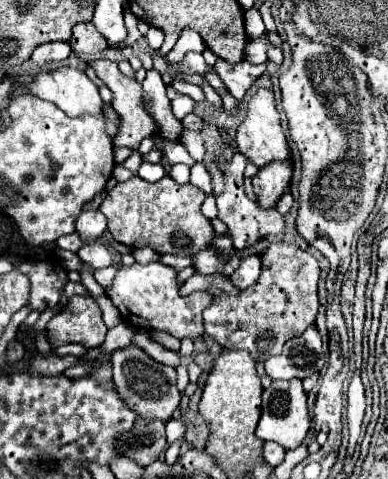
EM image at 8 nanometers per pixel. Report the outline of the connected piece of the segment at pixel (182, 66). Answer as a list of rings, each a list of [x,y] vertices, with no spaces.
[[[187,53],[187,57],[183,59],[183,63],[177,63],[177,65],[169,65],[173,71],[181,71],[181,73],[187,73],[187,75],[193,75],[193,73],[201,73],[205,75],[207,71],[207,65],[205,65],[205,59],[201,53]]]

